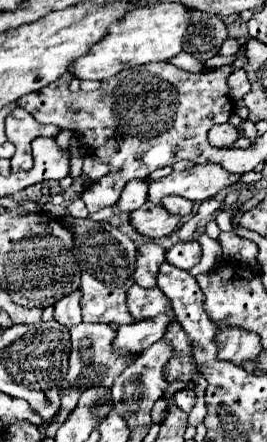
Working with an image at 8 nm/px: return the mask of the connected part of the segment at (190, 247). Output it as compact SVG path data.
M197 241L177 243L167 251L167 261L183 271L189 271L201 261L201 245Z

